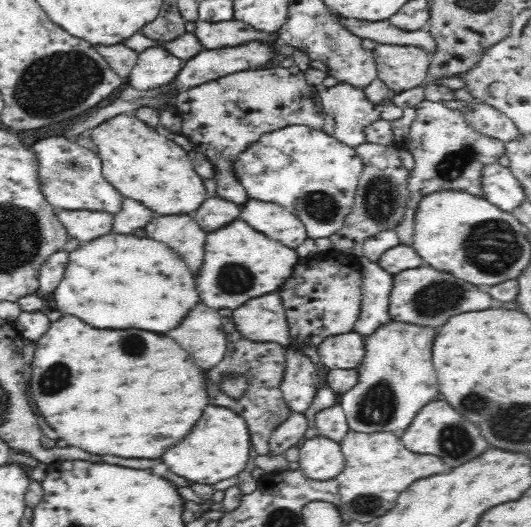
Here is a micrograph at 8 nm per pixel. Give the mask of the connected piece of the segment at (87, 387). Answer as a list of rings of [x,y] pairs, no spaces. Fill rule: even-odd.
[[[71,316],[51,322],[51,328],[39,337],[35,348],[29,384],[31,402],[69,446],[83,448],[91,454],[111,454],[121,458],[161,458],[167,448],[187,436],[207,406],[203,370],[167,336],[139,330],[143,350],[135,356],[123,348],[125,336],[119,338],[119,334],[123,332],[91,330],[91,326]]]

